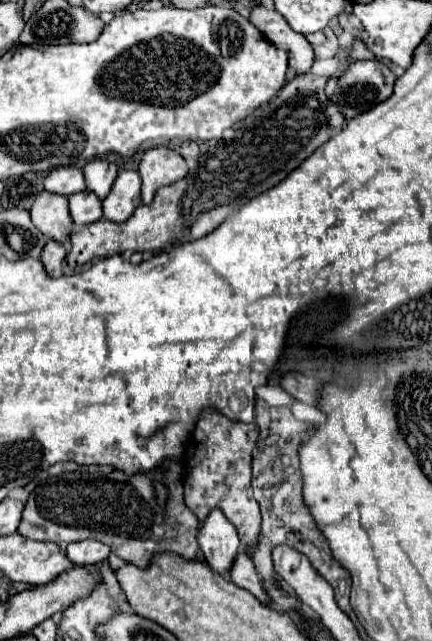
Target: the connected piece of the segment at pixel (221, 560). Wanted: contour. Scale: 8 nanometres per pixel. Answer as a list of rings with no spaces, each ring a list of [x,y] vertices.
[[[215,508],[213,512],[209,512],[203,526],[199,528],[197,540],[205,554],[207,564],[219,574],[229,572],[239,552],[239,536],[221,510]]]

